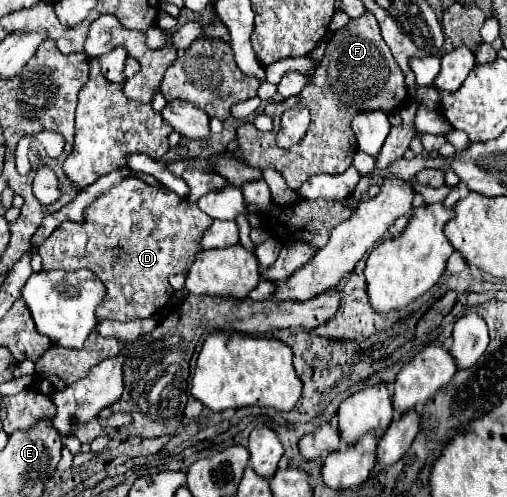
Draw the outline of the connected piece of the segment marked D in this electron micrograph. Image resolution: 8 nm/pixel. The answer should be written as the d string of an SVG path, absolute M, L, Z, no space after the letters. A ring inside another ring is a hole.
M124 178L114 184L110 190L102 192L86 210L84 220L78 222L64 222L60 224L38 248L42 256L44 270L92 270L102 284L106 286L106 302L102 302L96 310L98 318L110 320L136 320L136 318L150 318L160 312L172 298L174 290L168 284L172 274L186 274L198 254L200 236L208 230L212 218L204 214L198 204L180 198L176 192L168 188L160 188L156 184L148 184L142 178Z

